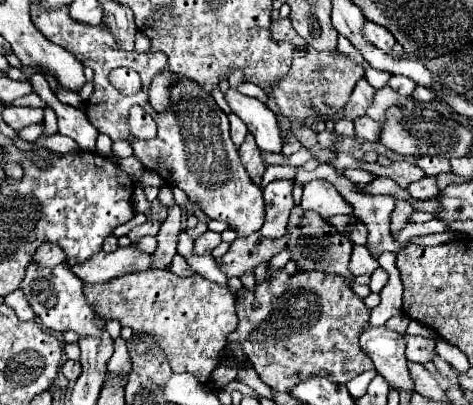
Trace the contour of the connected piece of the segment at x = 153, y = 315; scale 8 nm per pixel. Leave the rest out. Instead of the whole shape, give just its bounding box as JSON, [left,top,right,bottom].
[85,269,237,383]

